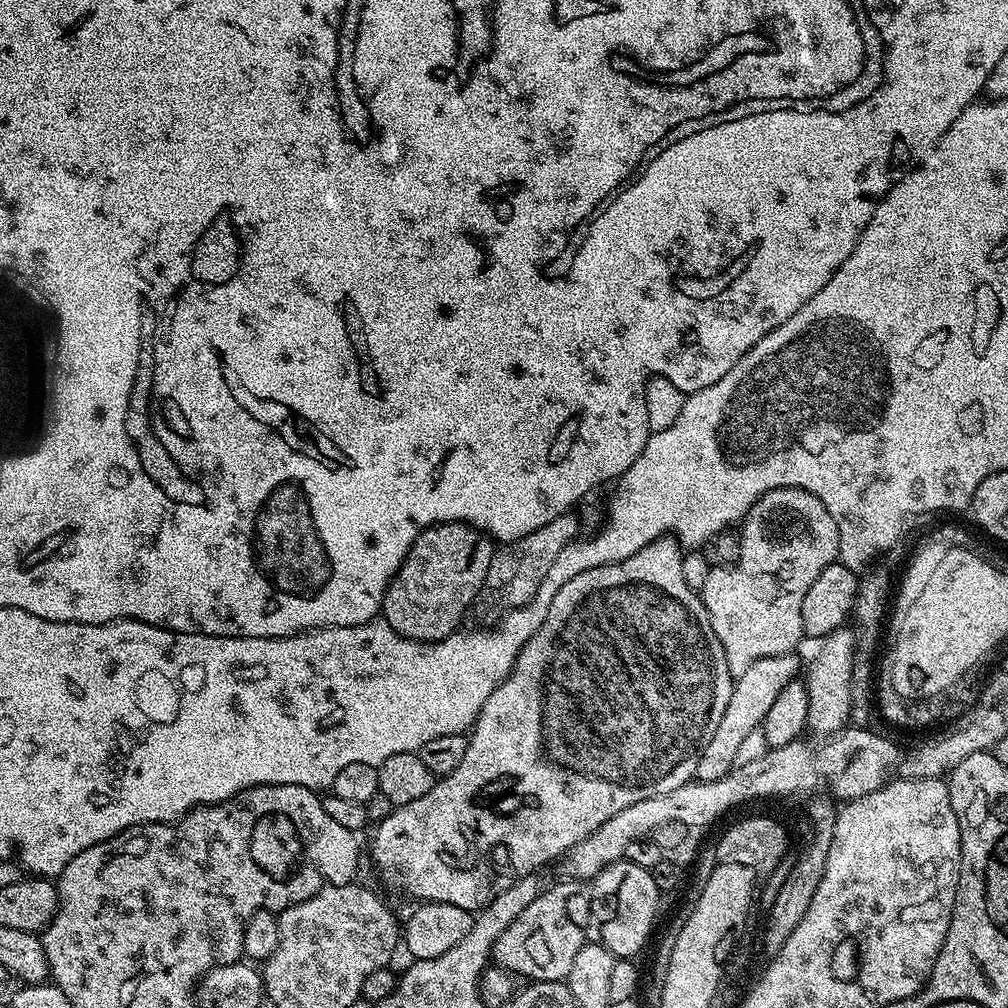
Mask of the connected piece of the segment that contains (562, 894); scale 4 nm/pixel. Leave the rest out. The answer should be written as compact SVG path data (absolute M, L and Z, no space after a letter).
M564 888L541 891L540 895L502 930L498 942L494 942L491 959L499 967L515 972L517 977L529 976L529 981L563 981L574 966L574 958L582 951L586 937L568 913L568 892Z

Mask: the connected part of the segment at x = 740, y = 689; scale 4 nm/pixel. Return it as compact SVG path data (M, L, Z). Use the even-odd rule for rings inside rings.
M791 652L774 658L760 658L758 662L750 662L746 670L738 673L732 685L730 702L726 702L726 710L718 726L709 732L704 747L700 750L701 769L709 768L712 771L709 773L716 774L735 763L738 746L745 740L746 734L757 731L763 725L766 713L770 711L770 706L774 706L778 694L786 690L791 680L797 679L802 664L796 658Z

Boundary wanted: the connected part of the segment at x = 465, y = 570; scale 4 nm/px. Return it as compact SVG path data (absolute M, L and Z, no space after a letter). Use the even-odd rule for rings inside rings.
M434 524L424 529L384 592L383 619L399 636L422 644L435 644L451 636L475 604L493 555L493 541L470 524Z

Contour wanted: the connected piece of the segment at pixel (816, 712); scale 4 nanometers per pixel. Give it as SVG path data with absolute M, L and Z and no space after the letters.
M842 627L817 639L816 652L805 665L804 685L807 690L807 729L818 736L835 735L849 725L852 712L852 672L855 631Z

